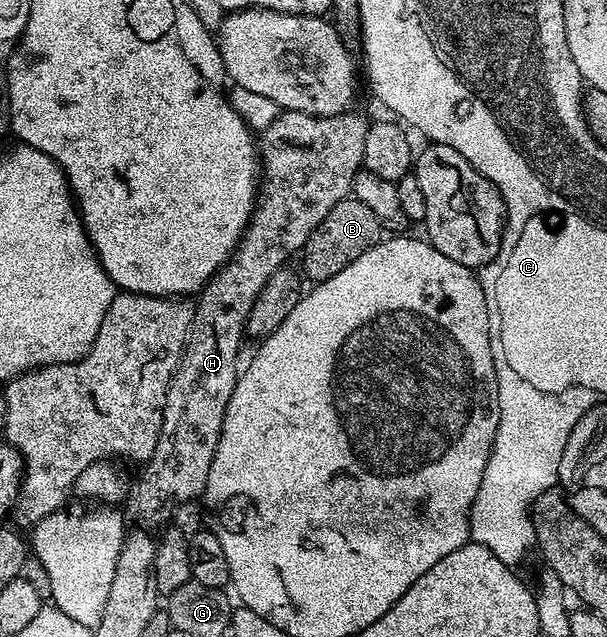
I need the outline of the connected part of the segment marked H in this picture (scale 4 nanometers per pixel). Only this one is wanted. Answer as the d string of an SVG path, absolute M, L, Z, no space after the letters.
M350 109L335 117L319 117L318 115L308 115L302 111L281 111L275 121L271 121L271 125L267 125L265 131L259 135L259 190L257 192L257 206L253 208L253 217L249 221L248 227L241 235L241 240L237 242L237 248L233 250L233 258L228 259L224 265L217 271L216 275L211 277L211 281L199 293L193 309L193 324L189 330L189 336L185 342L185 351L181 354L179 365L175 369L175 373L169 382L167 389L167 401L163 409L163 425L159 429L159 441L155 445L155 453L151 453L151 457L146 459L140 468L141 476L137 479L137 503L141 506L141 511L153 523L164 524L166 522L165 515L169 515L173 511L176 503L189 503L192 499L200 500L205 493L207 485L207 473L211 471L211 461L215 455L215 449L219 443L221 436L221 426L223 425L223 417L225 416L225 406L227 401L231 401L231 393L237 384L237 376L239 374L239 363L237 367L237 354L241 351L241 339L246 338L245 322L251 313L251 309L255 305L255 297L259 297L259 293L263 289L263 285L267 285L267 277L271 277L271 273L275 273L281 267L286 266L290 262L289 258L293 254L300 252L306 241L311 237L311 233L321 222L323 217L327 217L327 213L331 213L331 209L335 209L335 205L339 205L339 201L350 198L353 190L353 182L358 171L362 170L365 158L363 157L363 149L367 146L367 133L369 132L370 120L364 119L361 115L356 115L356 110Z

